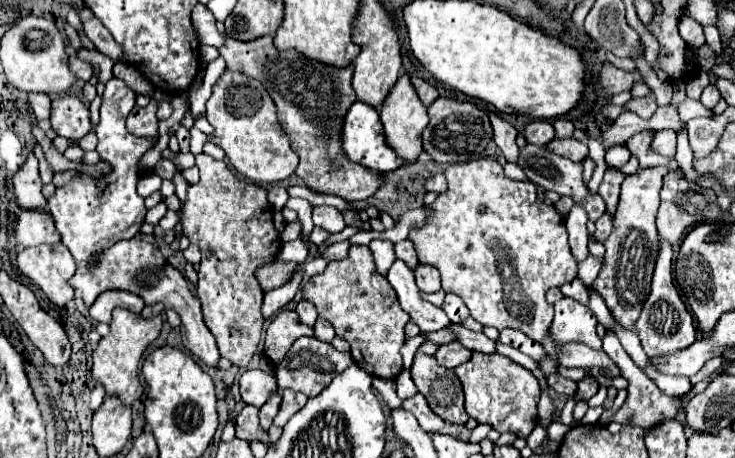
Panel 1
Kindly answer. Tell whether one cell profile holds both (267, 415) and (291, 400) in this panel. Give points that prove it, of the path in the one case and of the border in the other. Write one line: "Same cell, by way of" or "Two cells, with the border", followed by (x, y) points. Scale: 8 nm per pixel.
Two cells, with the border (273, 424), (274, 418), (276, 417), (276, 414), (278, 414), (280, 409), (280, 392)

